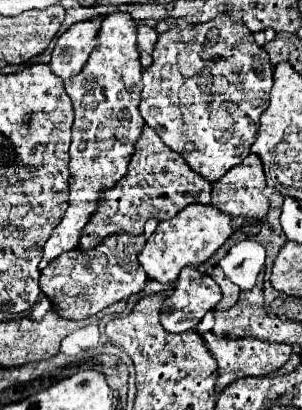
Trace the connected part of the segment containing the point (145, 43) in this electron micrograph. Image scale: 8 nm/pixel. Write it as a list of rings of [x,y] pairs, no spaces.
[[[137,22],[137,52],[141,64],[147,68],[151,64],[151,52],[157,42],[157,32],[147,22]]]

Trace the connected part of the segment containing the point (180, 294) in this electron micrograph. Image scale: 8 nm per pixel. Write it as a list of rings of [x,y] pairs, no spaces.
[[[183,268],[171,296],[161,306],[161,326],[167,332],[195,330],[199,320],[221,300],[217,282],[197,268]]]

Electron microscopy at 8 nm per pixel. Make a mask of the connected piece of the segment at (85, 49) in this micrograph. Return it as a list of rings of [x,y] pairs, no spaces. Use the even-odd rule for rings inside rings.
[[[99,18],[75,22],[55,42],[49,68],[63,80],[77,76],[89,58],[89,42],[99,32]]]

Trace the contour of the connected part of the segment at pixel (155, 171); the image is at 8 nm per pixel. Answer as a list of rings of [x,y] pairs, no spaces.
[[[149,126],[143,128],[139,142],[135,142],[135,154],[131,156],[127,168],[127,174],[113,188],[101,190],[99,208],[91,216],[91,222],[83,226],[83,234],[77,246],[79,250],[95,248],[99,242],[103,242],[103,238],[111,234],[141,234],[143,224],[149,218],[167,220],[189,204],[211,202],[211,184],[207,178],[195,174],[181,158],[181,154],[165,146]]]

